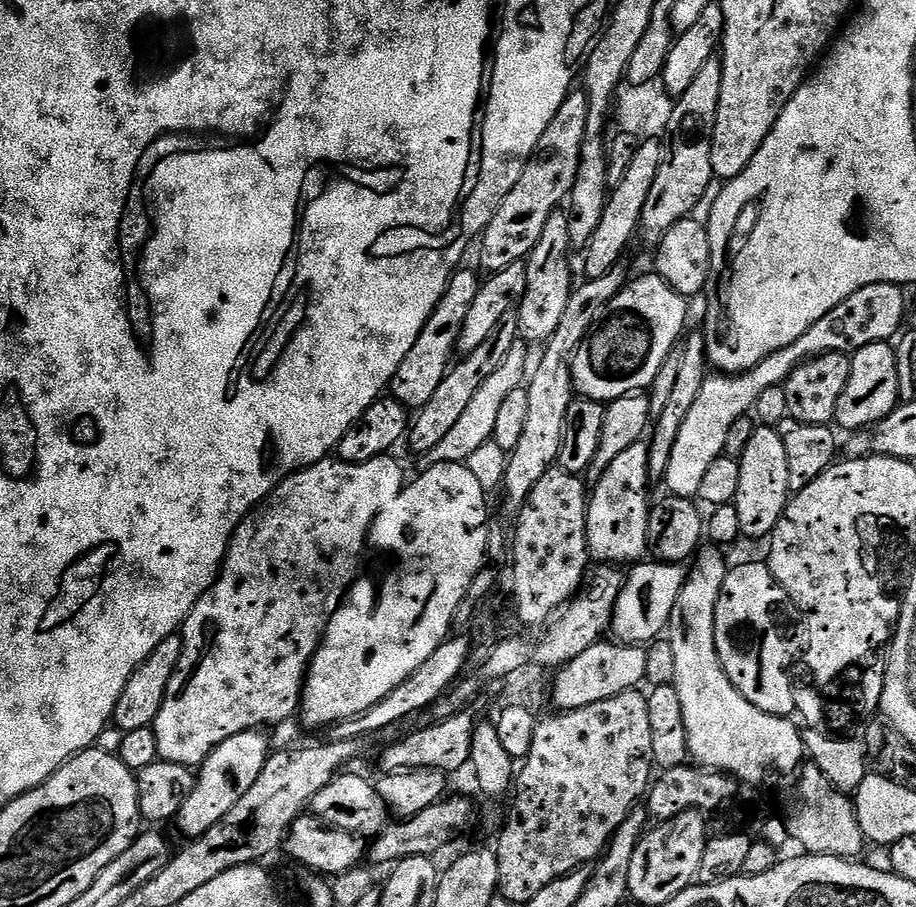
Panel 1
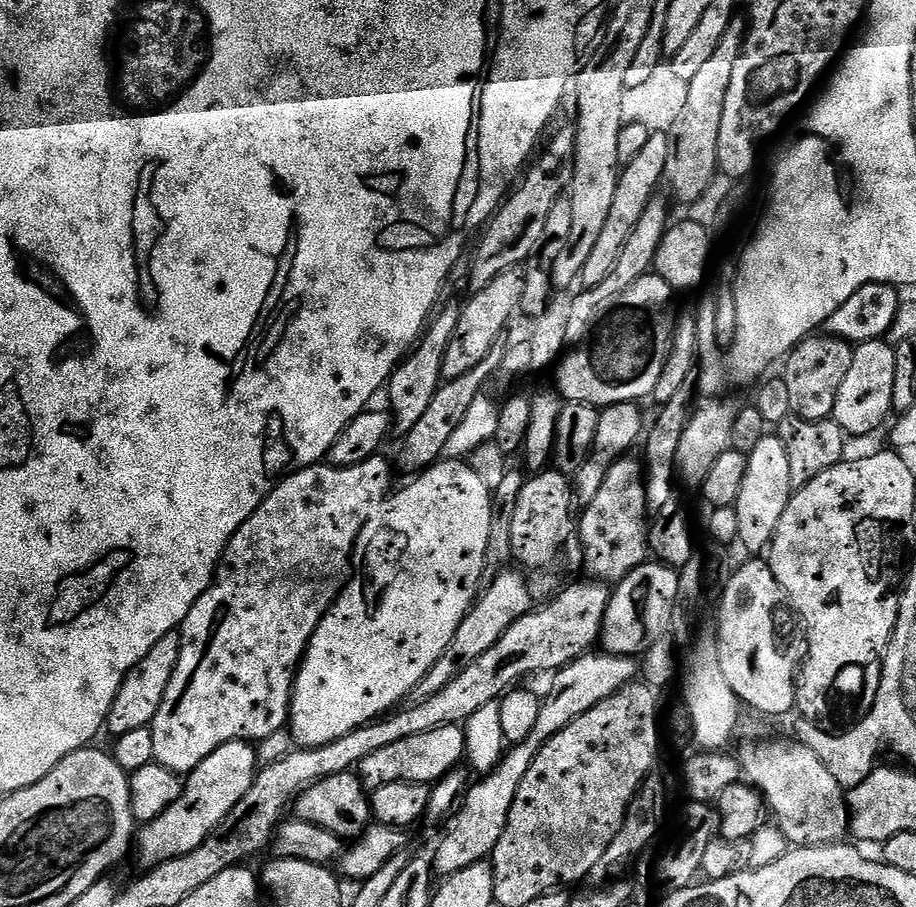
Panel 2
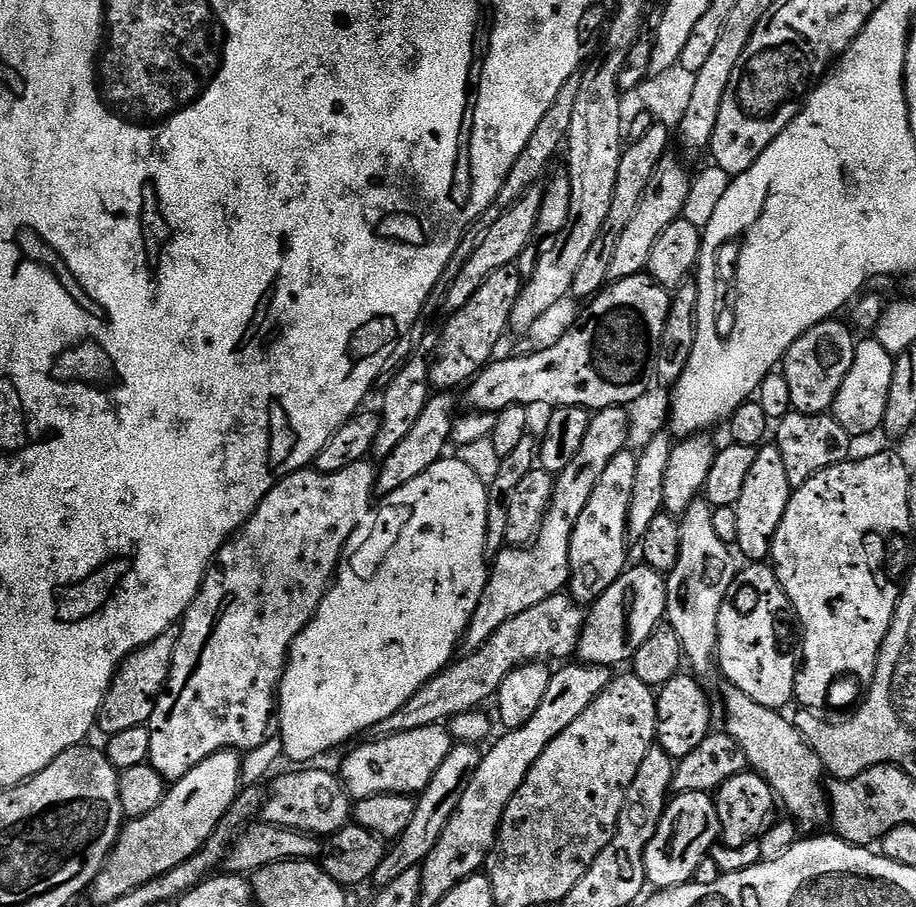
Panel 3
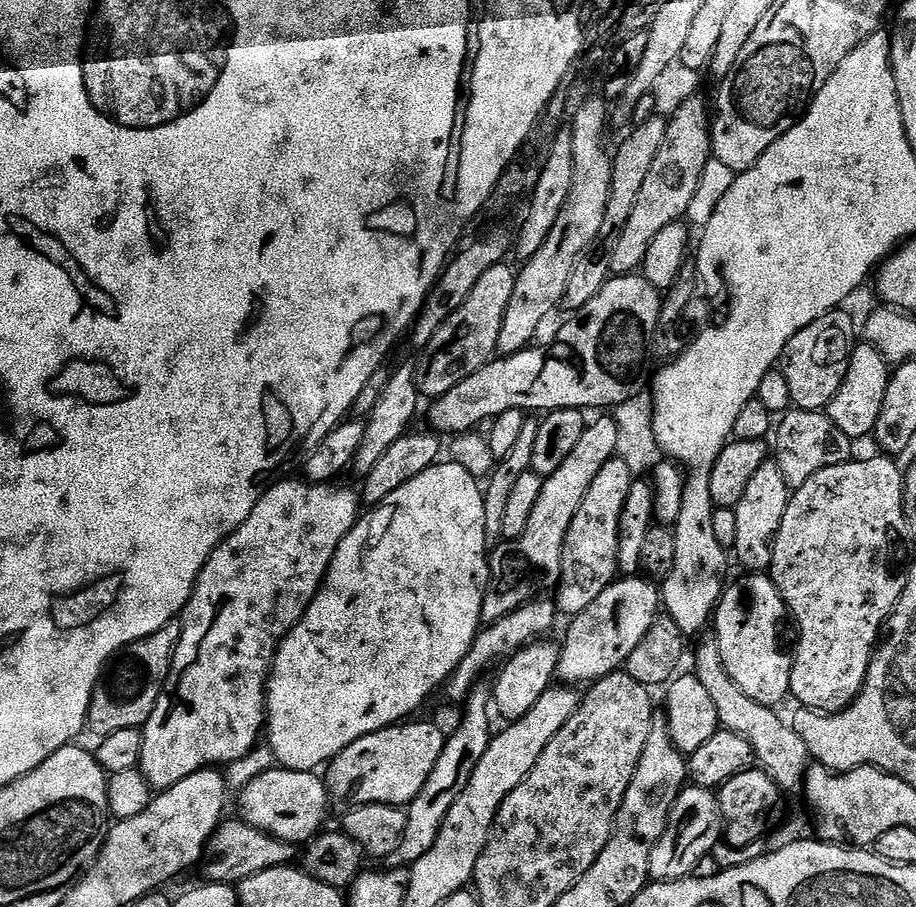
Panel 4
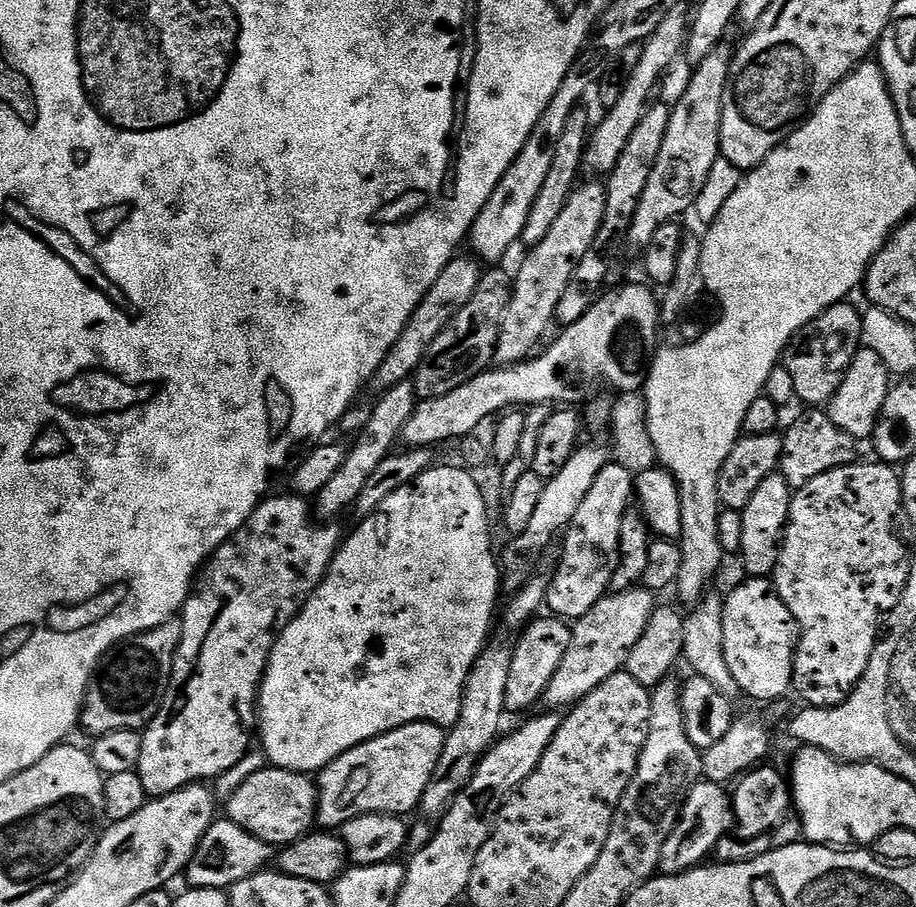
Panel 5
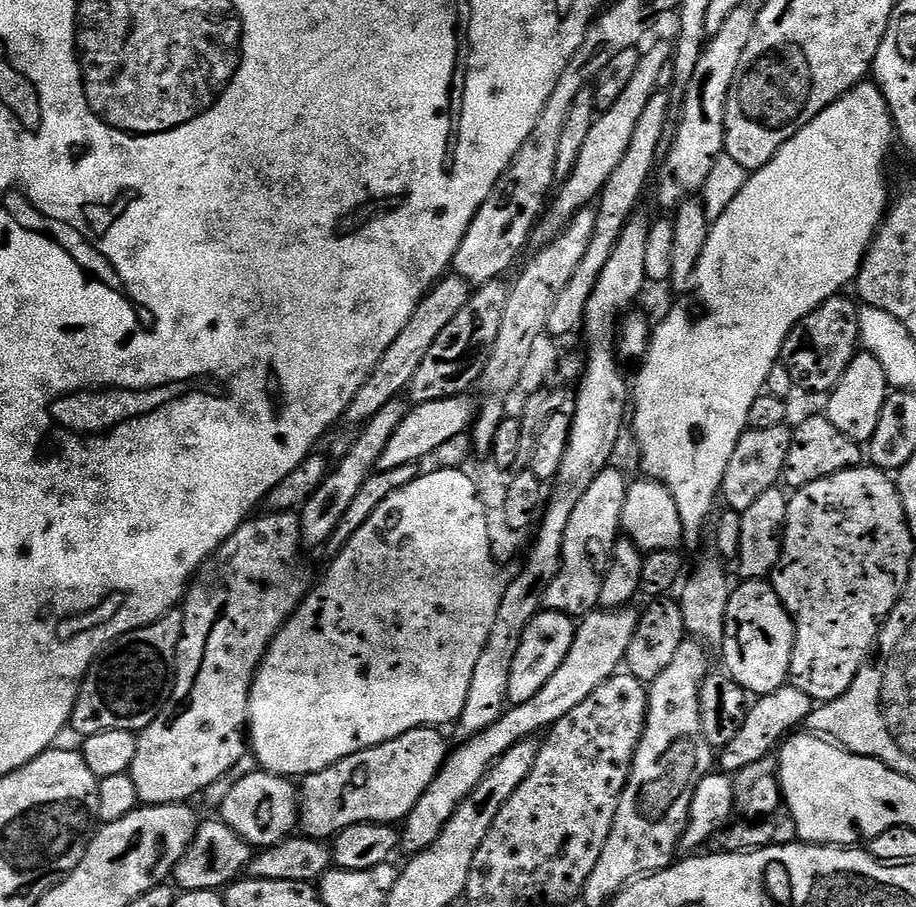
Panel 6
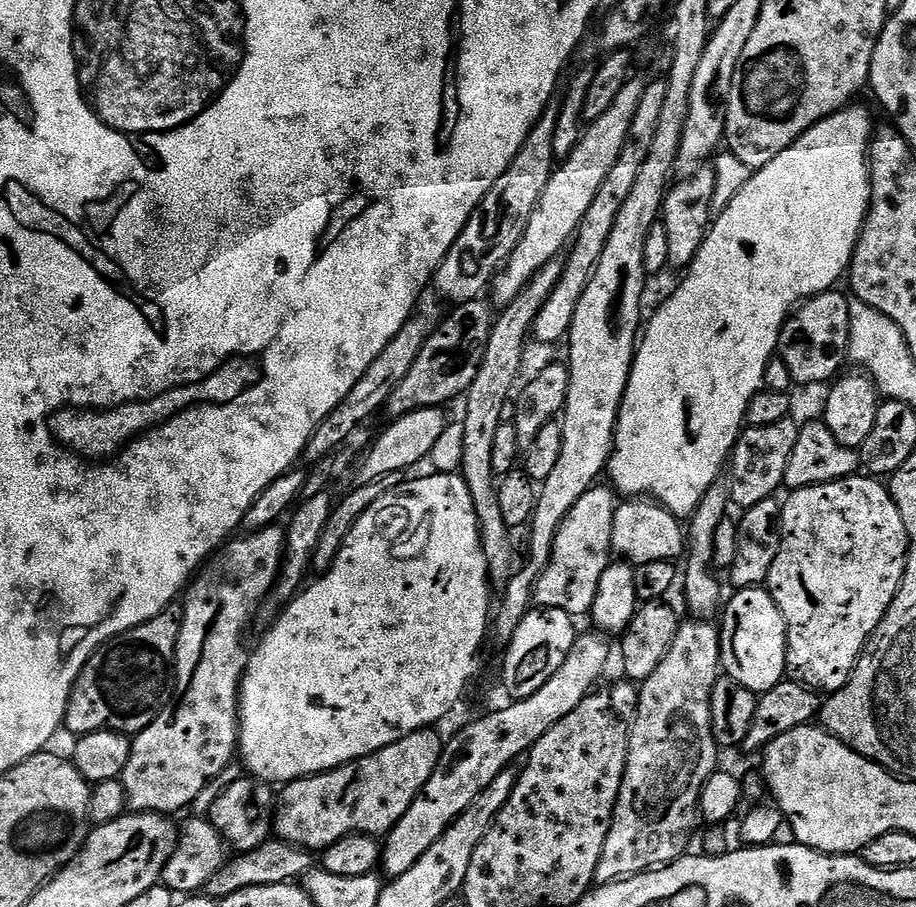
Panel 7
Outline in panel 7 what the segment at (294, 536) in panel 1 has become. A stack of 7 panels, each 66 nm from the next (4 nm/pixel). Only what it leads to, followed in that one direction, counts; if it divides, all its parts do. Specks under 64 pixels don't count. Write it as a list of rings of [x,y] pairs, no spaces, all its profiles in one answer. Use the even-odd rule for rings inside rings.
[[[273,526],[257,532],[248,532],[244,534],[241,540],[236,539],[229,539],[199,569],[198,575],[186,589],[186,595],[182,600],[184,617],[182,618],[182,630],[178,634],[178,646],[176,647],[176,682],[172,690],[172,697],[169,698],[168,705],[158,714],[158,718],[154,718],[154,722],[150,722],[150,726],[146,726],[146,730],[137,732],[131,737],[132,749],[122,779],[124,788],[128,792],[128,807],[132,812],[173,814],[172,812],[180,812],[183,808],[185,810],[191,809],[194,798],[198,798],[202,786],[206,786],[206,782],[210,782],[210,778],[218,778],[218,774],[222,774],[222,770],[226,770],[226,766],[233,763],[234,757],[237,755],[240,742],[240,681],[244,678],[244,669],[248,667],[250,655],[249,649],[244,649],[244,635],[248,632],[248,623],[251,622],[252,616],[254,620],[254,617],[260,611],[261,603],[269,599],[270,593],[276,587],[276,578],[280,575],[280,565],[284,562],[286,532],[283,527]]]

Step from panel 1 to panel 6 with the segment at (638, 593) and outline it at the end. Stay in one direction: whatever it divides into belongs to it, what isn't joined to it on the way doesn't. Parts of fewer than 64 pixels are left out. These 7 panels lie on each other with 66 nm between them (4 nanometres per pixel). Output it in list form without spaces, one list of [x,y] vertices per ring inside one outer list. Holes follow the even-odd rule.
[[[626,607],[588,613],[577,623],[570,654],[566,654],[554,678],[550,678],[550,682],[546,682],[546,686],[542,686],[542,690],[538,690],[538,694],[534,694],[530,702],[512,704],[486,730],[457,743],[449,751],[447,760],[422,794],[418,806],[414,806],[407,820],[403,821],[400,832],[400,848],[403,851],[415,854],[429,848],[438,834],[442,834],[454,810],[458,810],[458,806],[475,790],[478,782],[482,782],[488,769],[498,758],[502,758],[502,754],[506,754],[506,750],[512,749],[518,742],[535,737],[535,732],[543,733],[562,718],[566,718],[566,714],[570,714],[570,710],[574,710],[578,702],[586,702],[586,698],[590,698],[590,694],[594,694],[594,690],[598,690],[602,682],[617,675],[624,663],[626,646],[630,646],[630,638],[634,636],[636,629],[637,613],[632,611],[631,607]]]

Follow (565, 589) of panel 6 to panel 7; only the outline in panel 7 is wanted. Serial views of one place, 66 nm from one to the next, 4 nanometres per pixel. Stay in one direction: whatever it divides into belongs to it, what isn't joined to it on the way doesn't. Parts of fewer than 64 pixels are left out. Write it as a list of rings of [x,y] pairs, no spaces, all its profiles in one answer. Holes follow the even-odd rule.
[[[593,486],[574,502],[570,514],[562,522],[554,538],[554,550],[546,570],[538,578],[532,591],[533,601],[541,608],[566,610],[573,618],[587,617],[594,606],[594,594],[598,594],[598,582],[602,570],[613,559],[612,531],[618,496],[611,487]]]

